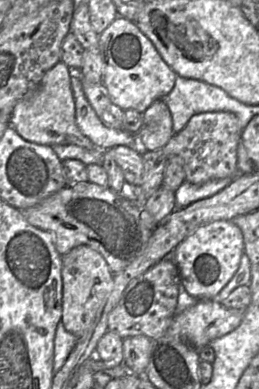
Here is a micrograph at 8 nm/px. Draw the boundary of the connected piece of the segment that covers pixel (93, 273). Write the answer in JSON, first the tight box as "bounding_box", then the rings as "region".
{"bounding_box":[62,245,113,337],"region":[[[87,245],[74,247],[62,256],[62,318],[66,330],[82,337],[93,323],[113,287],[113,274],[103,256]]]}

